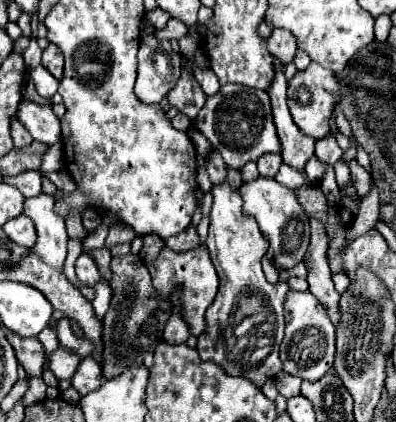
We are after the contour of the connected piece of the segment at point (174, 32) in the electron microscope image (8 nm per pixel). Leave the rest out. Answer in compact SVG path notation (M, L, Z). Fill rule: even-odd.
M171 18L171 20L167 22L167 28L163 28L163 30L155 30L155 36L173 40L173 38L183 38L187 32L189 32L189 28L187 28L183 22Z

